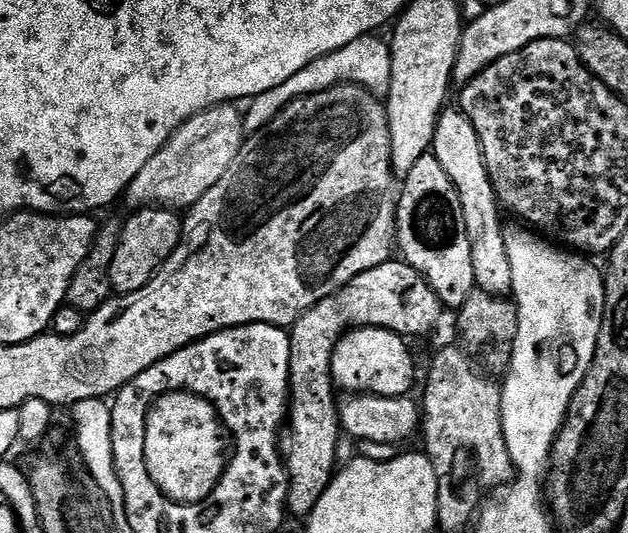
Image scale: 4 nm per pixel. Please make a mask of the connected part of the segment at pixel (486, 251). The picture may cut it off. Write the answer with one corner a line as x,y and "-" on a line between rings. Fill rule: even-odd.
444,109
439,116
433,152
441,168
449,172
449,180
453,180
461,196
461,208
465,212
465,224
469,232
469,248
473,248
473,276
476,287
490,294
507,296
511,294
513,284
513,264
509,264
509,252
505,252
505,219
502,218
504,215
501,213
499,197
495,194
487,171
477,128
473,128
462,109
451,109

